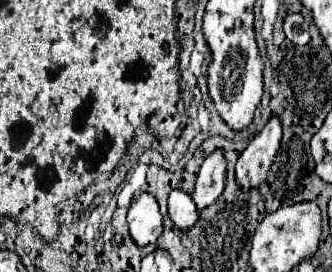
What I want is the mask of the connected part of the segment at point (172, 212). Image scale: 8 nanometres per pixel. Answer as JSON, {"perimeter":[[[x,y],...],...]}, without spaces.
{"perimeter":[[[175,188],[169,194],[169,216],[177,228],[191,228],[199,220],[199,210],[189,192]]]}

